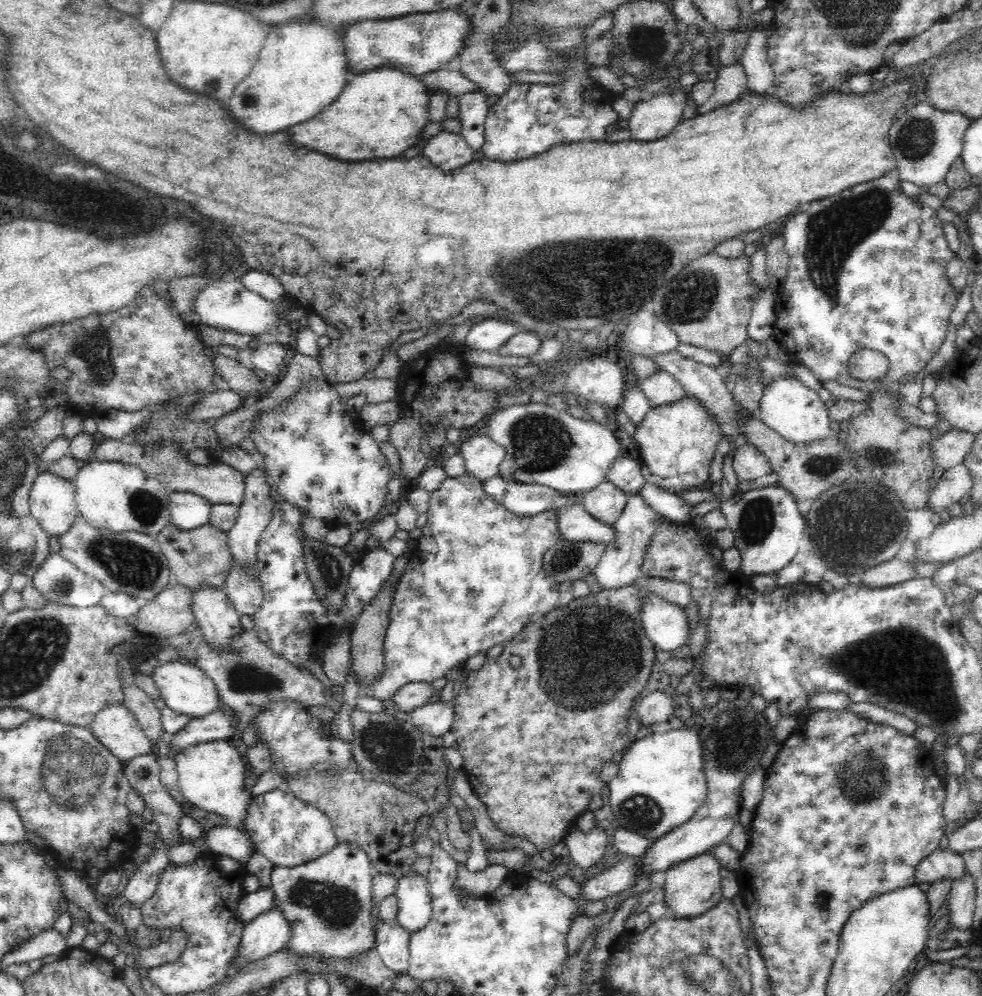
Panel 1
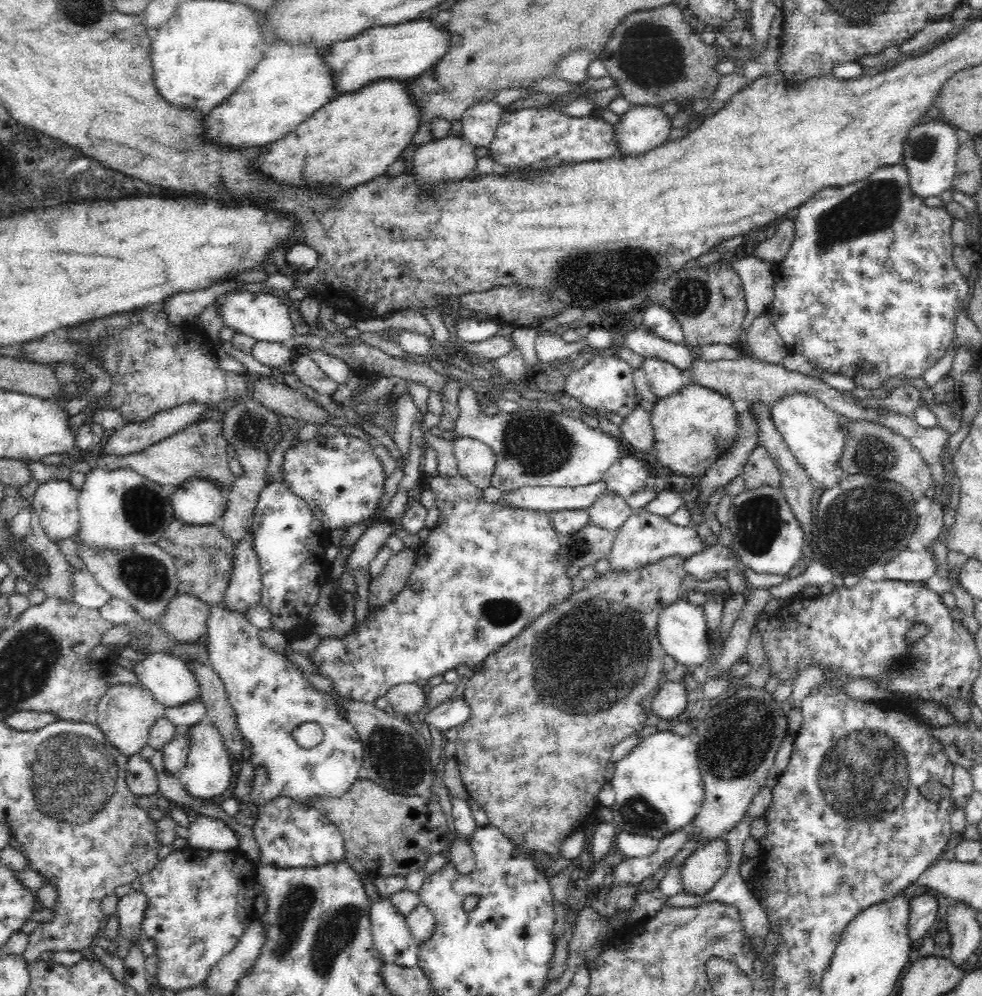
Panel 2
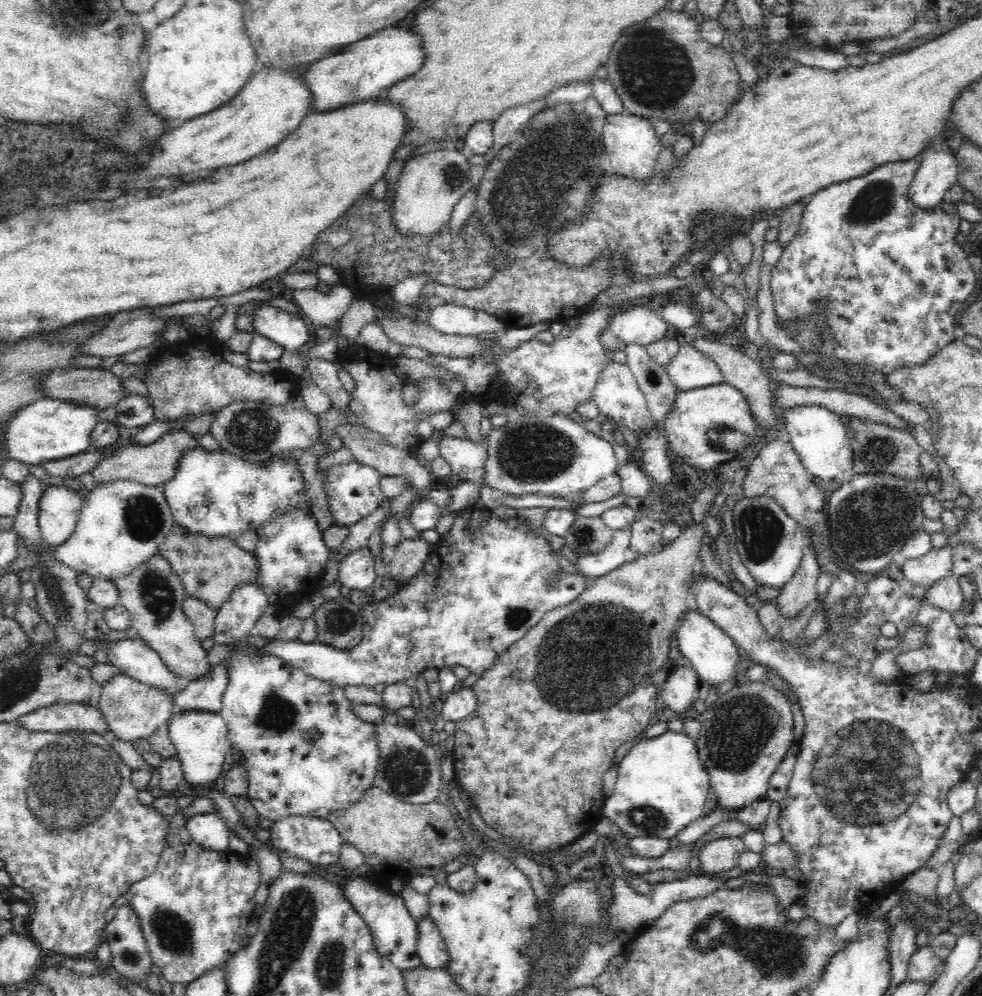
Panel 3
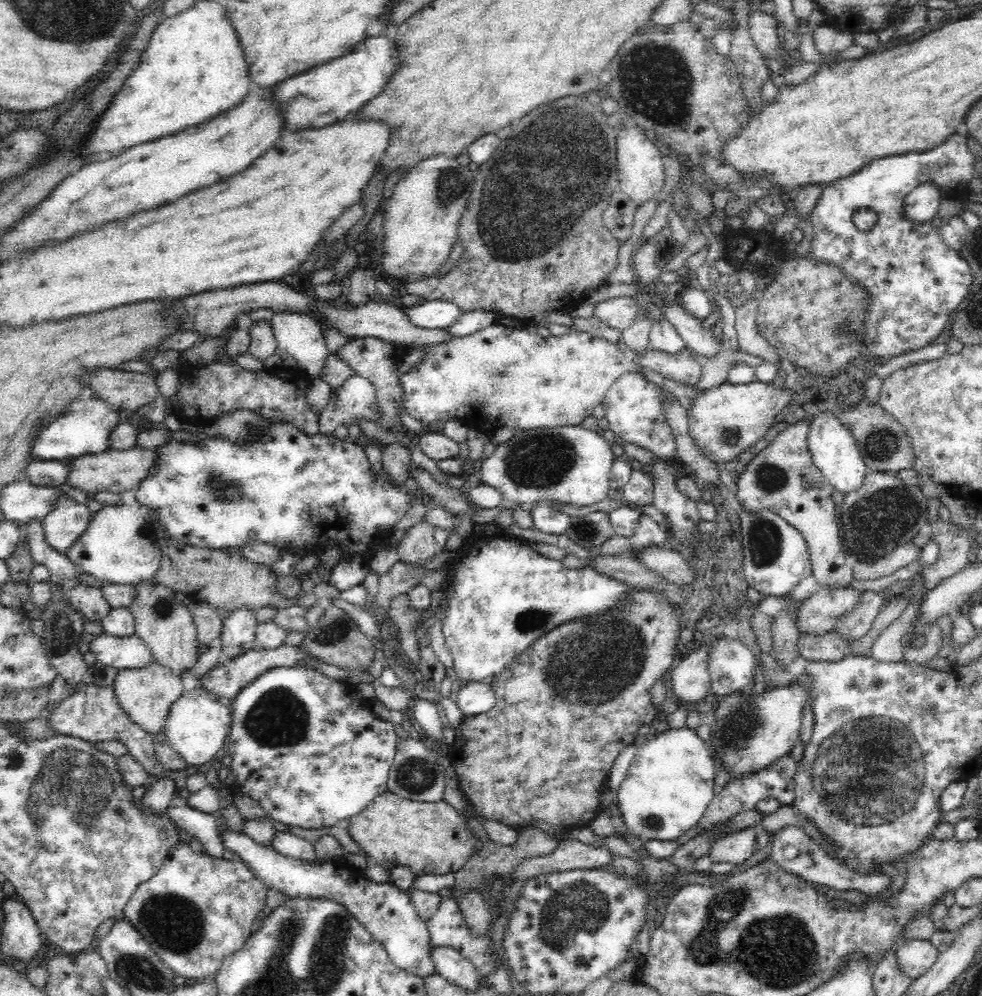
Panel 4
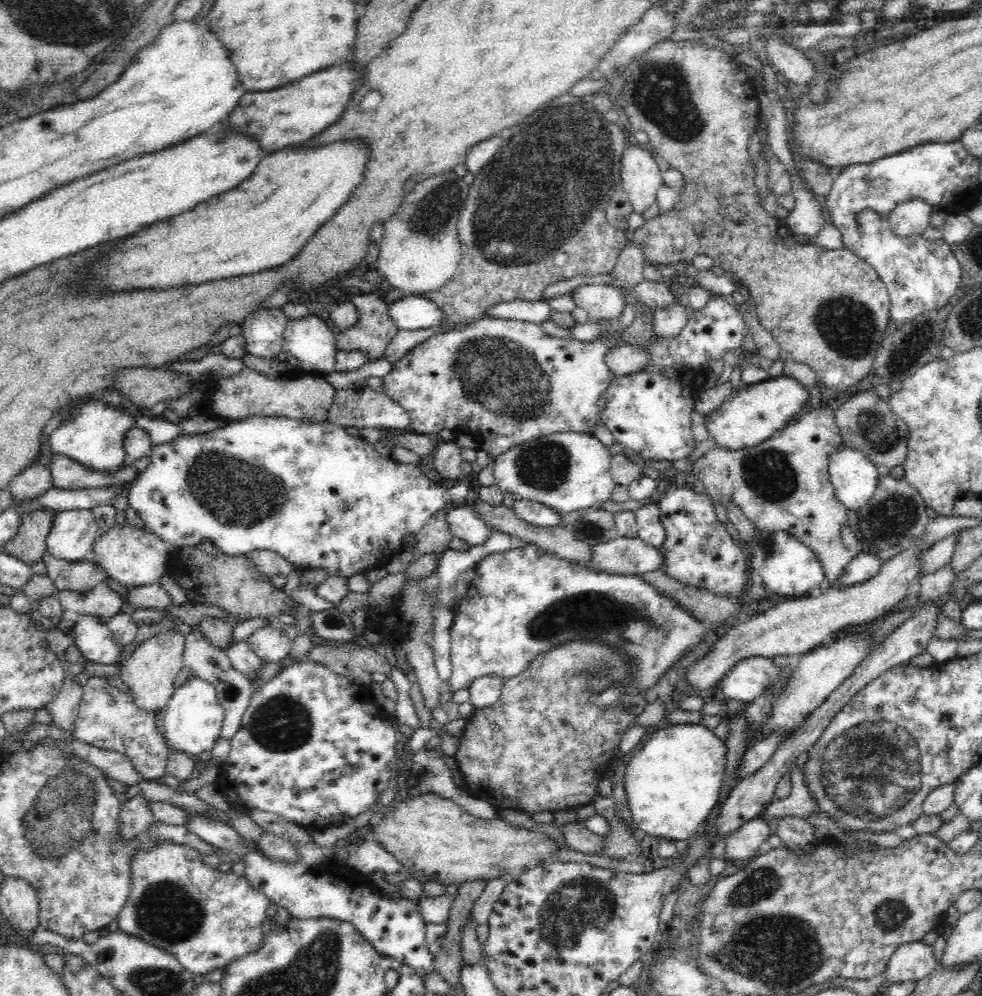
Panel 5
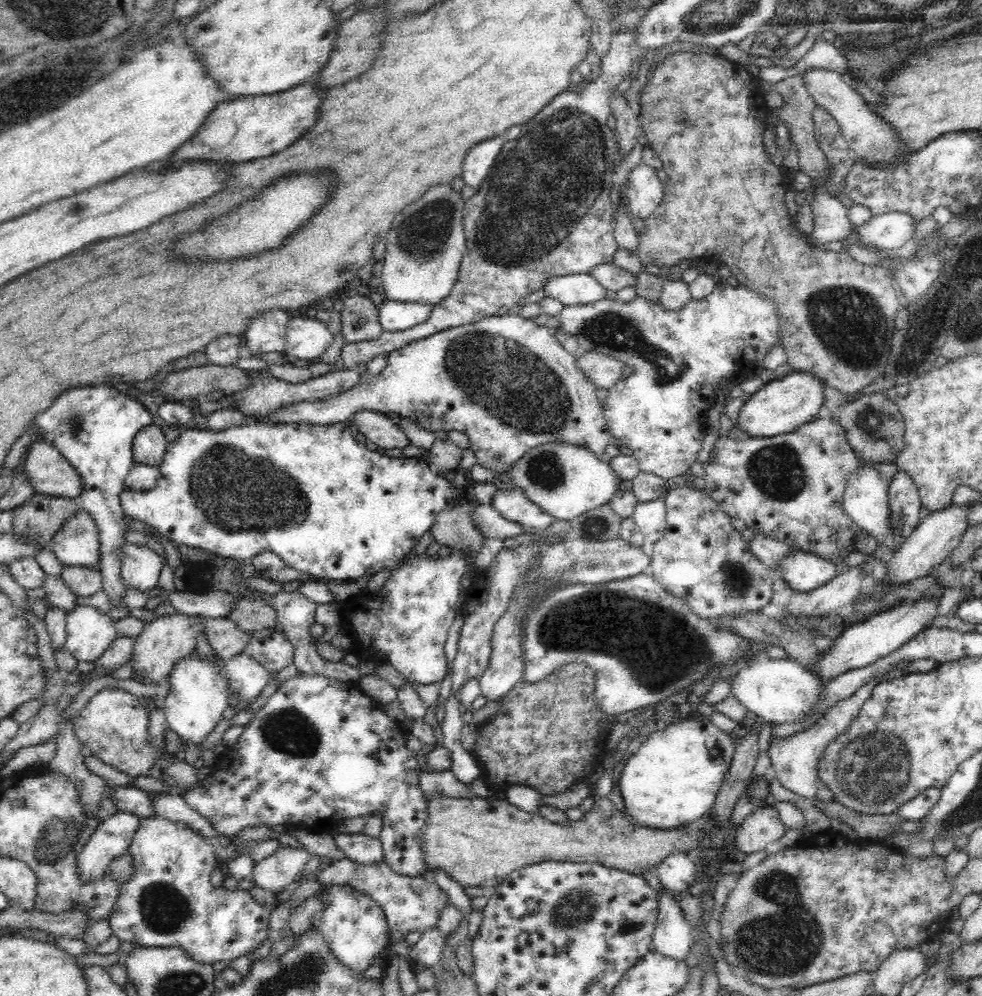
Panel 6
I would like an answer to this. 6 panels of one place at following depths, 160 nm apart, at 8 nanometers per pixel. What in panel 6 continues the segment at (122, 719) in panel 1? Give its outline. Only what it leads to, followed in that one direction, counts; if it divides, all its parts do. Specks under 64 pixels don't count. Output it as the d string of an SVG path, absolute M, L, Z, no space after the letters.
M177 611L170 615L154 616L153 619L145 622L142 632L136 637L130 660L116 670L106 669L104 676L114 680L126 680L137 672L145 676L149 682L155 684L167 682L174 662L194 653L198 639L205 634L204 620L202 616L186 615Z

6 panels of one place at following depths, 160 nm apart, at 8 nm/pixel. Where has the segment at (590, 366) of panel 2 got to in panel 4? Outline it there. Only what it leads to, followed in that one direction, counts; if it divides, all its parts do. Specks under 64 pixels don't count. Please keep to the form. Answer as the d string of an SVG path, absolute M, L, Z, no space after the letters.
M637 371L621 374L612 384L603 402L609 428L623 444L632 443L652 452L655 459L677 459L677 444L673 430L665 418L665 410L676 398L648 381Z

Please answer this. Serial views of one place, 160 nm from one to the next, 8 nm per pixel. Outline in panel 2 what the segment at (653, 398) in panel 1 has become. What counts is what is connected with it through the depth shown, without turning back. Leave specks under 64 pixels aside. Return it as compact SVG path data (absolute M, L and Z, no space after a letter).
M649 356L643 357L642 364L650 389L658 399L677 394L686 385L685 374L674 364Z

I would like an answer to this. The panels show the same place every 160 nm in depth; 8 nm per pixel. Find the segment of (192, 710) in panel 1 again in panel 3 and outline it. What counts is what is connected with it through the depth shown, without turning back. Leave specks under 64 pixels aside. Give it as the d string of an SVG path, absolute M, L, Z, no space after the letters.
M140 637L117 639L106 649L108 664L113 664L126 676L139 680L142 684L177 694L180 690L174 673L162 663L155 653Z

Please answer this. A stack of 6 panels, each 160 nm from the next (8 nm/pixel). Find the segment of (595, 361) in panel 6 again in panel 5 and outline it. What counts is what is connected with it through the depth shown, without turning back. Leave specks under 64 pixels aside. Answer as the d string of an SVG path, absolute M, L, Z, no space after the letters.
M626 344L606 350L604 356L604 363L610 369L612 378L642 371L644 366L650 365L648 360L650 357L642 349L634 349L632 345Z

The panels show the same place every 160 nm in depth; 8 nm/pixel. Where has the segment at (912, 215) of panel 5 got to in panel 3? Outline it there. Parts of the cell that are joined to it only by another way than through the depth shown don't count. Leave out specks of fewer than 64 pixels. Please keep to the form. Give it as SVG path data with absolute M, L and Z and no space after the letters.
M946 139L938 144L932 144L926 147L918 156L920 166L907 193L910 195L910 200L920 209L939 208L946 190L957 182L957 160L950 153L948 144L949 141Z

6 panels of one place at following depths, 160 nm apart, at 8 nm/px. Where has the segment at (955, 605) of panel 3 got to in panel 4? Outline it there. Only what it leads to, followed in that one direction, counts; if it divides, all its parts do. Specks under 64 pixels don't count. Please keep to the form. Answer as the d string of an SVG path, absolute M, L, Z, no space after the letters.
M920 601L908 604L903 613L880 633L871 647L871 657L874 660L898 662L904 658L902 637L908 632L908 626L914 622L918 608Z

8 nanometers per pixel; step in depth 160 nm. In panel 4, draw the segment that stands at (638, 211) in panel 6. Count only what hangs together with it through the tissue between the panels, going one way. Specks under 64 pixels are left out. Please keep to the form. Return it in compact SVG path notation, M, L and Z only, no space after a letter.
M628 126L617 132L617 186L640 206L652 200L665 182L662 154L652 140L646 138L642 127Z

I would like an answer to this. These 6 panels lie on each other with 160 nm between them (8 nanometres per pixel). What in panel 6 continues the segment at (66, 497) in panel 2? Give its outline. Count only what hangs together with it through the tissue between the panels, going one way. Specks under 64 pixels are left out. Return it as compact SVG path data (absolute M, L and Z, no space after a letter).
M83 508L67 518L65 525L53 537L50 549L65 566L98 568L99 531L94 519Z

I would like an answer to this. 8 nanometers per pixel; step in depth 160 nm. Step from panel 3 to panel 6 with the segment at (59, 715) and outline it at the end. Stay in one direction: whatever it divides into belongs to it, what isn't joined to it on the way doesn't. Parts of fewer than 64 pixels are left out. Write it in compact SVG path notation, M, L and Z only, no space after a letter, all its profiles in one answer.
M105 687L72 719L76 739L90 749L91 756L128 777L147 775L157 762L157 752L149 744L151 737L146 736L148 713L139 699L119 687Z

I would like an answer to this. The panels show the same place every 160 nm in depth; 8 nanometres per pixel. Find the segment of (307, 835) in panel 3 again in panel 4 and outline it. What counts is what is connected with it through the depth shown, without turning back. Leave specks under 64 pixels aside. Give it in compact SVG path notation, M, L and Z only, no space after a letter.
M220 832L222 847L234 853L236 860L245 864L250 873L262 881L269 889L277 890L288 899L330 899L346 908L362 926L369 930L391 956L394 964L425 979L436 973L431 957L431 944L425 920L422 920L412 904L409 891L404 891L389 883L375 883L366 878L358 878L356 870L343 863L310 863L290 858L276 852L272 847L258 844L246 833Z

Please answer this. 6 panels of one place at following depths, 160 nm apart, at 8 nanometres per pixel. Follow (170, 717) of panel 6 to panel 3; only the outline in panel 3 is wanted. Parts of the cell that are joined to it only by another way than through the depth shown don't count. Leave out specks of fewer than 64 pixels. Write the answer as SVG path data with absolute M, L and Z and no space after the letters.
M186 710L176 711L168 724L169 738L175 747L177 760L181 763L184 784L201 791L210 788L222 772L226 754L231 749L226 721L218 712Z

